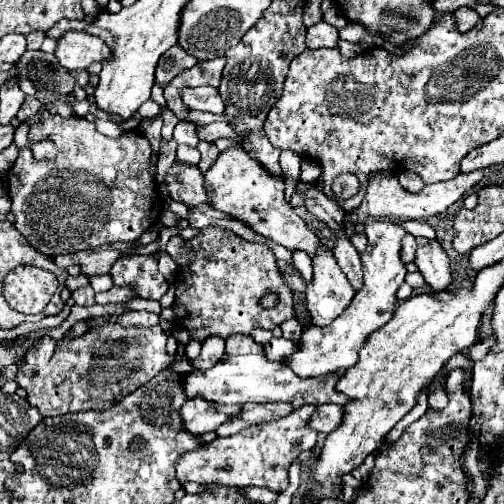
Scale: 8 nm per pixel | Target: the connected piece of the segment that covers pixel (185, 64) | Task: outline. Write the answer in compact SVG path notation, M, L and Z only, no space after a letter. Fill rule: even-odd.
M179 45L167 49L161 59L159 59L159 67L157 67L157 73L155 73L155 81L157 85L165 87L175 75L179 75L181 71L193 67L197 63L195 57L191 57L189 53L185 53Z

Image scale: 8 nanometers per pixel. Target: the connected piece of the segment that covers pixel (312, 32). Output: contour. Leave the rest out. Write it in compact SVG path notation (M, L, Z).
M321 21L317 25L311 25L305 35L307 49L323 49L323 47L335 47L339 43L339 31L331 27L327 21Z

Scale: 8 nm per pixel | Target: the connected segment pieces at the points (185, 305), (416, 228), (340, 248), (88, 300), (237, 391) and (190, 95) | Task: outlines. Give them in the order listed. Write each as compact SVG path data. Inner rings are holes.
M207 225L199 231L199 235L185 241L185 247L193 251L193 259L189 265L183 265L183 267L179 265L179 269L177 269L173 313L175 313L175 325L187 329L191 339L203 343L207 337L213 337L213 335L221 337L221 339L225 339L233 333L251 335L251 331L257 327L259 329L275 329L277 325L281 325L283 321L293 317L291 291L283 283L279 269L275 265L275 255L271 253L271 249L267 245L251 243L251 241L237 237L235 233L231 233L227 229ZM265 293L277 293L279 301L275 307L271 307L271 309L261 307L259 301Z
M408 220L406 222L402 222L401 225L405 228L407 233L410 233L415 237L422 235L428 239L436 238L435 230L427 223L416 220Z
M337 235L333 253L335 253L335 259L337 259L339 267L343 269L345 277L349 279L349 283L351 283L355 289L361 289L361 285L363 285L361 259L359 259L357 249L351 245L351 241L349 241L345 235Z
M90 284L75 290L71 294L71 298L74 300L75 304L80 306L91 306L96 303L95 292Z
M235 355L223 357L217 365L205 371L189 371L183 375L183 389L187 399L203 397L213 403L271 403L271 401L285 401L289 403L297 393L303 393L305 401L311 405L321 403L337 403L343 405L345 397L335 391L335 383L339 381L339 373L321 375L315 379L299 379L285 363L269 361L263 355Z
M193 87L193 89L183 89L183 101L187 107L197 109L197 111L209 111L209 113L223 113L225 105L213 87Z

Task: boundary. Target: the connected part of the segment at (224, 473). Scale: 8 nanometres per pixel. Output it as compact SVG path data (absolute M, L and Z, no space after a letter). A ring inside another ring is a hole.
M305 405L291 415L247 427L229 437L217 437L211 443L199 445L195 451L187 451L179 457L175 469L177 479L181 483L195 481L195 483L217 483L227 487L267 487L275 493L281 493L287 485L287 471L291 463L299 457L301 451L309 451L315 447L317 433L307 427L309 417L315 413L315 407Z

